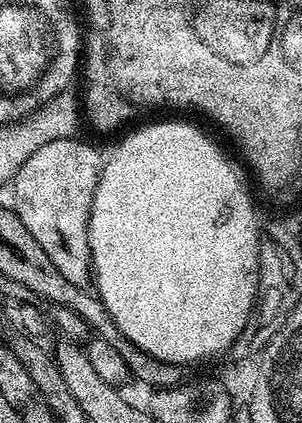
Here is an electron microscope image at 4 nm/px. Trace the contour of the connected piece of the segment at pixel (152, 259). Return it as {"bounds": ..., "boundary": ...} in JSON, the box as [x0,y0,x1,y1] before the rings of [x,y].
{"bounds":[88,121,262,367],"boundary":[[[160,121],[160,122],[158,122],[158,123],[157,123],[157,125],[144,125],[144,126],[142,126],[142,127],[141,127],[141,129],[136,129],[136,130],[134,130],[134,131],[133,131],[133,133],[132,133],[132,134],[130,134],[130,135],[129,135],[129,137],[124,137],[124,138],[122,138],[122,139],[121,139],[121,141],[120,141],[120,146],[118,146],[118,147],[117,147],[117,149],[116,149],[116,150],[114,150],[114,151],[113,151],[113,153],[112,153],[112,154],[110,154],[110,155],[109,155],[109,157],[108,157],[108,154],[107,154],[107,157],[106,157],[106,160],[105,160],[105,161],[104,161],[104,162],[103,162],[103,165],[102,165],[102,168],[101,168],[101,171],[100,171],[100,182],[99,182],[99,183],[98,183],[98,187],[97,187],[97,188],[96,188],[96,190],[95,190],[95,191],[94,191],[94,203],[93,203],[93,204],[92,204],[92,210],[91,210],[91,211],[90,211],[90,219],[89,219],[89,220],[88,220],[88,242],[89,242],[89,243],[90,243],[90,251],[91,251],[91,252],[92,252],[92,271],[93,271],[93,274],[94,274],[94,289],[95,289],[95,292],[96,292],[96,293],[97,293],[97,294],[98,294],[98,296],[99,296],[99,298],[100,298],[100,302],[101,302],[101,303],[103,303],[103,305],[104,305],[104,306],[105,306],[105,307],[106,307],[106,311],[110,311],[110,315],[111,315],[111,316],[112,316],[112,322],[113,322],[113,323],[114,323],[114,324],[115,324],[115,325],[116,325],[116,326],[117,326],[117,327],[118,327],[118,331],[122,331],[122,335],[126,335],[126,339],[130,339],[130,343],[134,343],[134,344],[135,344],[135,345],[137,345],[137,346],[138,346],[138,347],[140,347],[140,348],[141,348],[141,349],[142,349],[142,351],[146,351],[146,352],[147,352],[147,353],[149,353],[149,354],[150,354],[150,355],[154,355],[154,359],[162,359],[162,360],[163,360],[163,361],[165,361],[165,362],[166,362],[166,363],[174,363],[174,364],[175,364],[175,365],[177,365],[177,366],[178,366],[178,367],[184,367],[184,365],[188,365],[188,364],[190,364],[190,363],[191,363],[191,361],[204,361],[204,360],[206,360],[206,359],[207,359],[207,357],[216,357],[216,356],[218,356],[218,355],[219,355],[219,353],[222,353],[222,355],[224,355],[224,354],[227,354],[227,353],[228,353],[228,352],[229,352],[229,349],[230,349],[230,347],[231,347],[231,345],[232,345],[232,344],[233,344],[233,343],[234,343],[234,341],[235,341],[235,340],[237,340],[237,339],[238,339],[238,338],[239,338],[239,335],[240,335],[240,332],[241,332],[241,331],[243,331],[243,328],[244,328],[244,327],[246,327],[246,323],[247,323],[247,321],[248,321],[248,320],[249,320],[249,319],[250,319],[250,317],[251,317],[251,313],[252,313],[252,309],[253,309],[253,308],[254,308],[254,307],[255,307],[255,305],[256,305],[256,303],[257,303],[257,285],[258,285],[258,283],[259,283],[259,241],[260,241],[260,239],[261,239],[261,238],[262,238],[262,233],[261,233],[261,230],[260,230],[260,229],[259,229],[259,228],[258,228],[258,225],[257,225],[257,229],[256,229],[256,209],[255,209],[255,207],[254,207],[254,206],[252,206],[252,197],[251,197],[251,195],[250,195],[250,194],[248,194],[248,189],[247,189],[247,187],[246,187],[246,186],[244,186],[244,181],[243,181],[243,179],[242,179],[242,178],[240,178],[240,177],[239,177],[239,175],[238,175],[238,174],[236,174],[236,169],[235,169],[235,167],[234,167],[234,166],[232,166],[232,165],[231,165],[231,163],[230,163],[230,162],[228,162],[228,157],[227,157],[227,155],[226,155],[226,154],[224,154],[224,153],[223,153],[223,151],[222,151],[222,150],[220,150],[220,149],[219,149],[219,147],[218,147],[218,146],[216,146],[216,145],[215,145],[215,143],[214,143],[214,142],[212,142],[212,141],[211,141],[211,139],[210,139],[210,138],[208,138],[208,137],[207,137],[207,135],[206,135],[206,134],[204,134],[204,133],[203,133],[203,131],[202,131],[202,130],[200,130],[200,129],[199,129],[199,127],[198,127],[198,126],[196,126],[196,125],[187,125],[187,123],[186,123],[186,122],[184,122],[184,121]]]}

